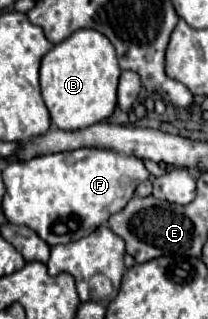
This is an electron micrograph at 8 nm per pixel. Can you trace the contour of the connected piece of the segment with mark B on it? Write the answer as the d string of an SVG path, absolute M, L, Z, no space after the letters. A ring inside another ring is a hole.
M79 29L69 39L57 43L41 61L41 93L51 121L63 131L87 129L105 121L117 107L119 63L111 41L95 29Z

